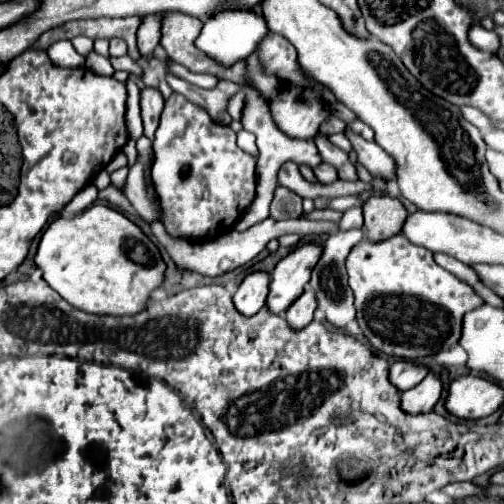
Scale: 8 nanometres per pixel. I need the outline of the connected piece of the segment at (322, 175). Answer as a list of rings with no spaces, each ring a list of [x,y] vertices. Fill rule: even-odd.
[[[319,164],[313,172],[315,172],[315,178],[319,182],[323,182],[323,184],[331,184],[331,182],[337,180],[337,170],[333,166],[329,166],[329,164]]]

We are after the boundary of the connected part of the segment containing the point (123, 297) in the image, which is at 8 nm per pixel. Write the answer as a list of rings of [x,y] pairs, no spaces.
[[[95,204],[73,218],[55,216],[41,236],[35,256],[45,282],[69,304],[89,314],[133,316],[147,304],[149,292],[163,282],[165,262],[157,246],[121,212]]]

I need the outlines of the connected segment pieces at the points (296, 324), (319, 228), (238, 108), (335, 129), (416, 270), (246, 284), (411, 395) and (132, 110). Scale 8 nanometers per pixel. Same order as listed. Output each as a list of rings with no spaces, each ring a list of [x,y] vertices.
[[[305,290],[287,310],[285,310],[285,318],[289,322],[291,328],[303,328],[313,320],[313,312],[317,308],[317,300],[313,296],[313,290]]]
[[[267,218],[263,220],[261,224],[255,224],[253,228],[245,230],[245,232],[237,232],[235,228],[221,234],[219,238],[215,240],[209,240],[209,242],[201,242],[201,244],[193,244],[193,242],[185,242],[185,240],[173,240],[169,238],[169,234],[165,232],[163,224],[161,222],[149,222],[151,226],[151,232],[153,236],[167,248],[171,260],[179,266],[179,268],[187,268],[187,270],[193,270],[193,272],[199,272],[203,276],[221,276],[229,270],[235,270],[239,266],[245,266],[247,262],[251,262],[259,252],[265,250],[267,242],[271,238],[279,238],[283,234],[299,234],[299,236],[305,236],[305,234],[317,234],[317,236],[327,236],[333,228],[333,222],[317,222],[317,220],[273,220],[273,218]]]
[[[237,92],[235,96],[229,98],[229,104],[227,104],[227,112],[233,120],[239,120],[241,118],[241,112],[243,112],[243,94]]]
[[[331,114],[329,118],[319,126],[319,132],[321,132],[321,134],[341,133],[345,127],[346,124],[342,120]]]
[[[403,234],[381,242],[363,238],[347,256],[347,274],[365,338],[375,350],[405,360],[449,348],[461,338],[463,314],[483,304],[469,284],[441,268],[427,248],[411,244]]]
[[[249,272],[233,296],[235,308],[245,316],[253,316],[265,306],[267,292],[269,292],[269,274]]]
[[[429,372],[417,388],[411,388],[409,392],[403,392],[401,408],[409,414],[429,412],[429,410],[433,410],[433,406],[441,398],[441,392],[443,392],[443,382],[441,382],[439,374]]]
[[[127,80],[127,110],[125,110],[125,126],[129,138],[137,140],[143,136],[143,124],[139,114],[139,88],[133,80]]]

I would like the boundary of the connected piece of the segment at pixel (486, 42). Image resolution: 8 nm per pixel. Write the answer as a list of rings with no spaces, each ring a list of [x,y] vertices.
[[[479,24],[471,28],[469,40],[471,40],[473,46],[479,46],[479,48],[483,48],[483,50],[487,50],[487,52],[493,52],[493,54],[495,54],[495,52],[499,50],[499,36],[497,36],[495,32],[485,30],[485,28],[479,26]]]

